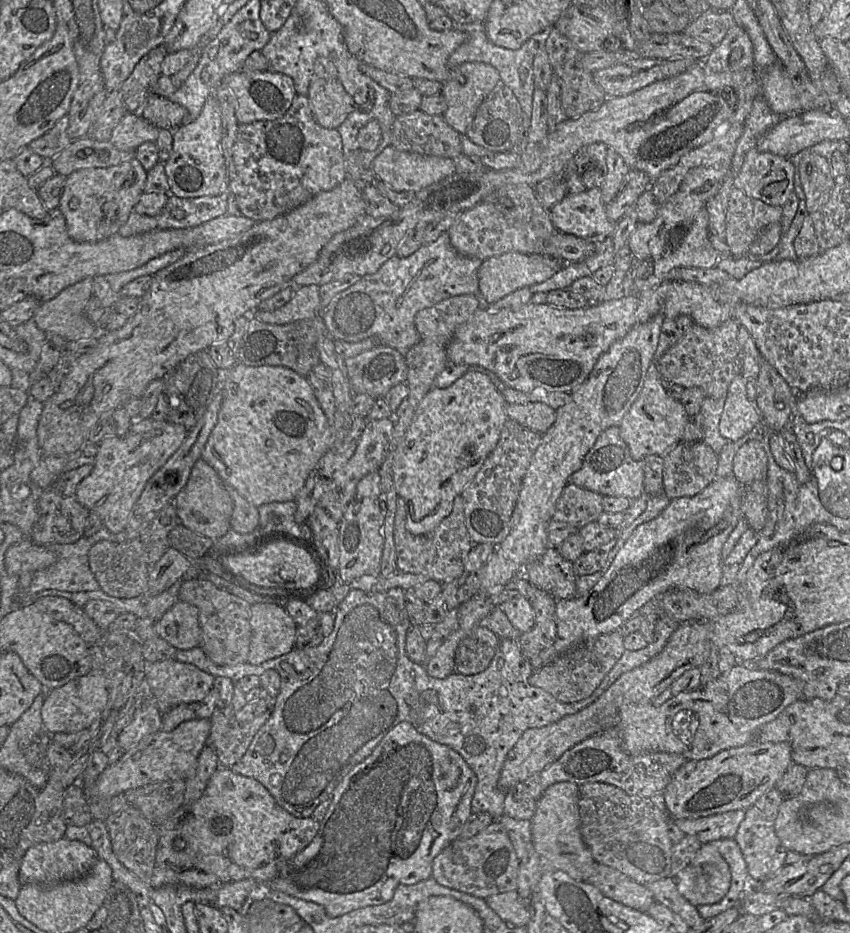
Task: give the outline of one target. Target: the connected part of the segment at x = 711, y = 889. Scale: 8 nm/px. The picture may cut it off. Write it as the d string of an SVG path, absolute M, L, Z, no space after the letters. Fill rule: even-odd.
M705 843L675 877L677 889L692 905L715 904L728 893L731 872L714 843Z

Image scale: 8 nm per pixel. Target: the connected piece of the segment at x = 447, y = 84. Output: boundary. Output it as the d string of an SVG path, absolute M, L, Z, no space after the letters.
M464 62L457 68L450 69L448 80L442 83L441 93L444 95L447 103L443 117L451 127L462 134L466 133L478 107L501 81L501 78L495 67L483 62Z

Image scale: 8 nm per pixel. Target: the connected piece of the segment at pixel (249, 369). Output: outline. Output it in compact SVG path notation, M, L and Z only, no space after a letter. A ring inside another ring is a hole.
M237 363L231 369L224 372L222 402L218 413L217 423L204 446L201 459L216 471L225 486L232 487L246 501L251 503L253 506L259 507L272 502L286 502L295 500L303 488L308 476L317 466L321 458L330 450L334 441L335 431L332 429L325 413L317 401L315 390L304 376L301 376L295 371L282 366L248 366L242 363Z

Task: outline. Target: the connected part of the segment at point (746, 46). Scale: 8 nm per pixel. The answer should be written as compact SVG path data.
M736 24L705 59L699 59L716 72L736 72L754 68L753 43L748 32Z

